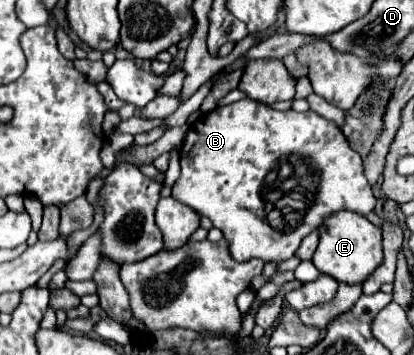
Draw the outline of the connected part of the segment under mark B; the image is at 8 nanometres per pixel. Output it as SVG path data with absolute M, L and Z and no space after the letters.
M248 98L230 106L218 106L200 116L186 132L180 150L180 166L182 174L172 188L172 196L210 218L210 222L222 230L230 256L240 262L260 258L264 262L280 264L296 254L304 236L322 226L324 218L340 210L366 216L376 206L376 198L364 176L360 154L350 148L342 130L332 120L326 120L312 110L278 112Z

